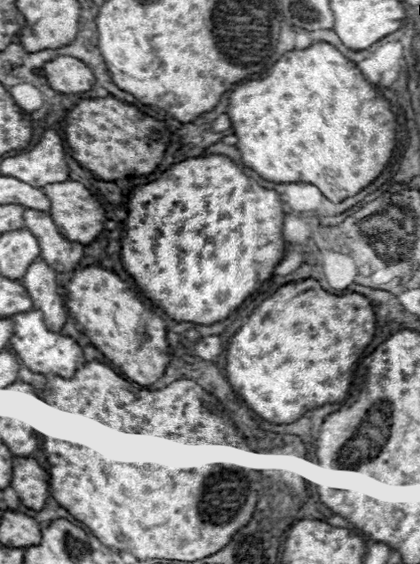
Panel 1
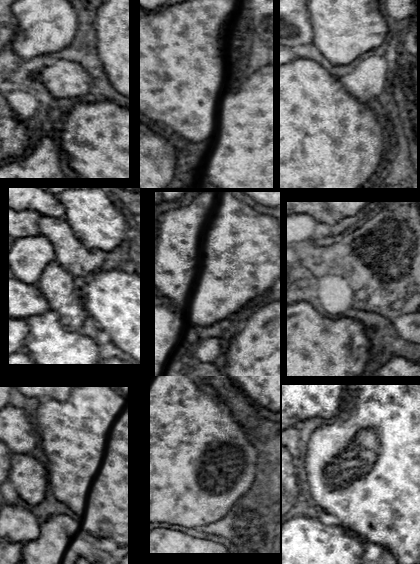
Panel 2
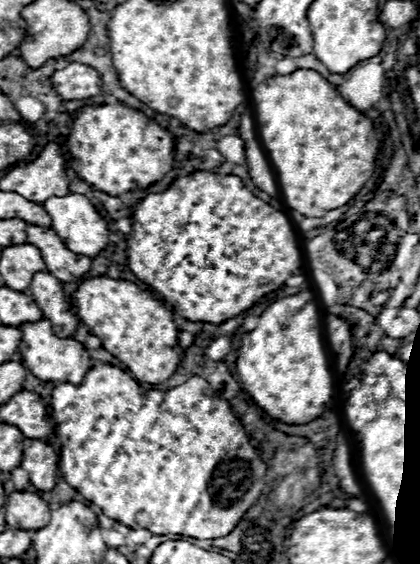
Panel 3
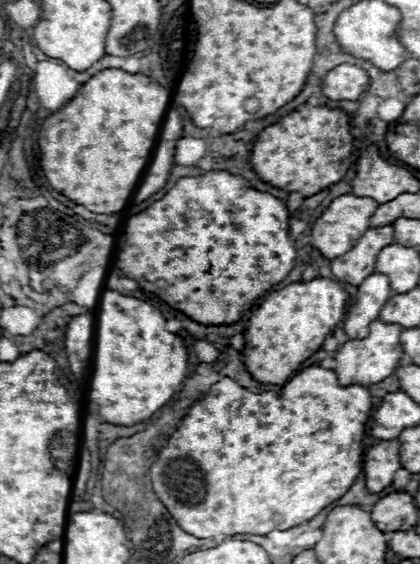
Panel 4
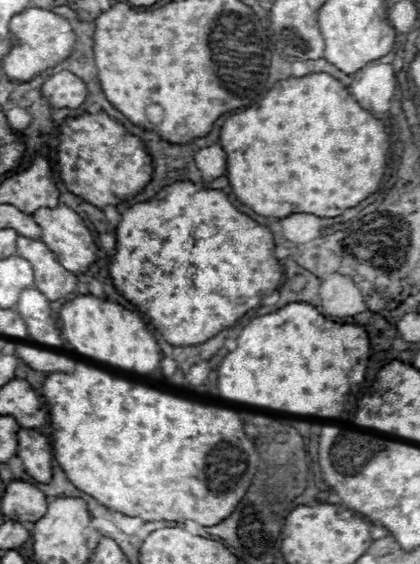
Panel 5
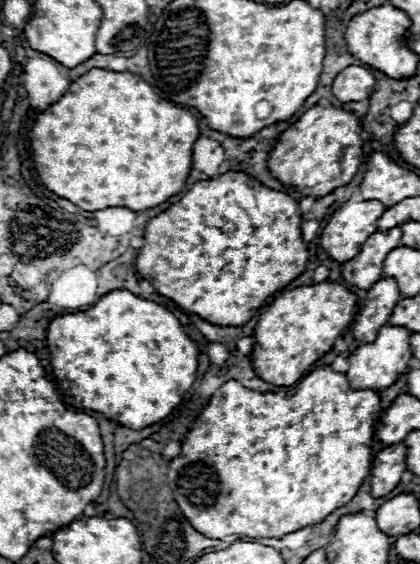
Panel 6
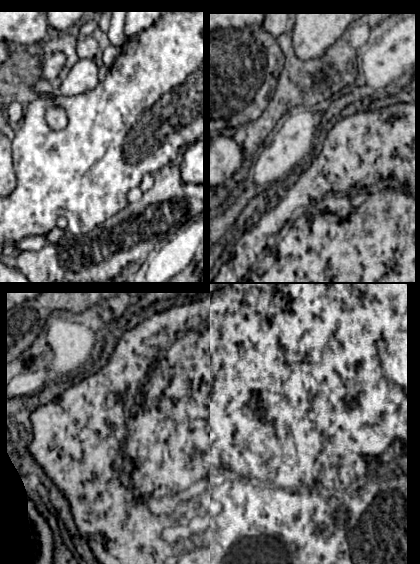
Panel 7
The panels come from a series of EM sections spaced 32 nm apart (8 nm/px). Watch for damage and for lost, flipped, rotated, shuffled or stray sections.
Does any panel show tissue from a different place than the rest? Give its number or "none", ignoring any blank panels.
7

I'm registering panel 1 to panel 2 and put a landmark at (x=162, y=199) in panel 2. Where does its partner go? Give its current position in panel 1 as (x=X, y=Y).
(x=131, y=173)

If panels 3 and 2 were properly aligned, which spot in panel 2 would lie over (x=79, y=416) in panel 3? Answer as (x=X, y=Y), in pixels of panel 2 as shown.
(x=65, y=432)

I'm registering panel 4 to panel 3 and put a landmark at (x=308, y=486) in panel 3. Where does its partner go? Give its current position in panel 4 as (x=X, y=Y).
(x=110, y=487)

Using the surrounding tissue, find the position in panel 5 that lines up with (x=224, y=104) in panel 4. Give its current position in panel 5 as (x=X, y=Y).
(x=181, y=112)

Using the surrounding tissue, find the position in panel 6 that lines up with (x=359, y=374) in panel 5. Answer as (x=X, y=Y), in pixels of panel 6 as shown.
(x=57, y=360)

